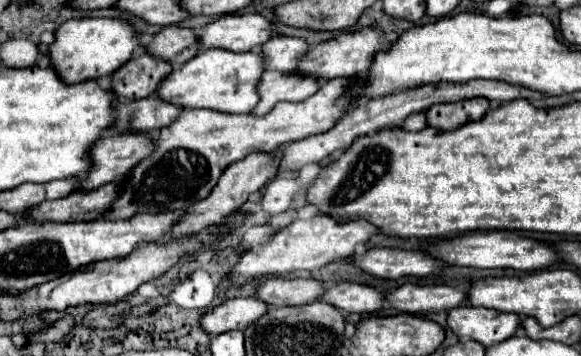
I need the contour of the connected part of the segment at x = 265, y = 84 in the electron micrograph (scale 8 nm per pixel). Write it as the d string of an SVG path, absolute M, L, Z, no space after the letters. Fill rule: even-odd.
M266 70L262 74L262 80L258 82L258 96L260 102L250 112L252 116L264 116L274 108L278 102L298 102L306 100L320 88L320 82L312 76L302 74L286 74L286 72L270 72Z

